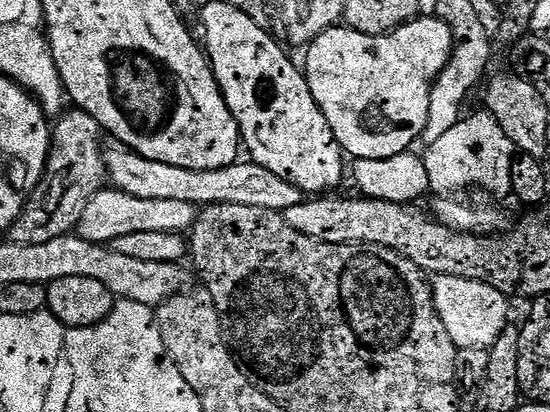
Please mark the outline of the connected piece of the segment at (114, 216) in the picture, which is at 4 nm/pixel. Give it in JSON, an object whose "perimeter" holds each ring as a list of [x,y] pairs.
{"perimeter":[[[109,187],[86,202],[82,218],[76,224],[76,232],[86,242],[111,245],[113,240],[125,237],[126,234],[143,234],[166,230],[167,232],[187,233],[196,223],[197,205],[190,202],[178,202],[175,198],[134,198],[121,192],[119,188]]]}

